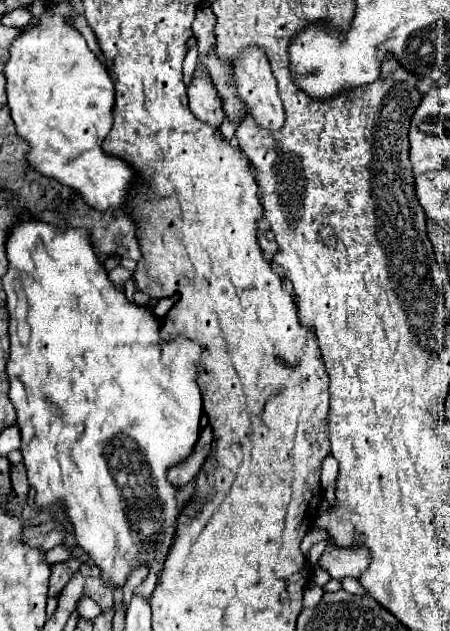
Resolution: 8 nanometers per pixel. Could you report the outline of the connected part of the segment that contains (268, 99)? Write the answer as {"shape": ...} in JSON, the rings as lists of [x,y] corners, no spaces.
{"shape":[[[250,47],[234,65],[234,81],[236,81],[236,93],[248,107],[248,111],[254,115],[256,123],[260,123],[266,129],[280,129],[284,125],[284,109],[282,101],[276,91],[276,79],[270,71],[270,63],[266,55],[260,49]]]}

